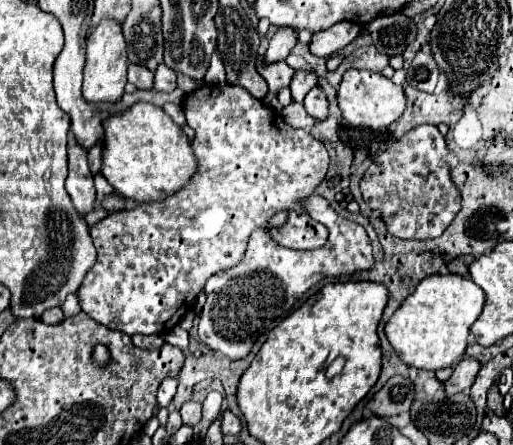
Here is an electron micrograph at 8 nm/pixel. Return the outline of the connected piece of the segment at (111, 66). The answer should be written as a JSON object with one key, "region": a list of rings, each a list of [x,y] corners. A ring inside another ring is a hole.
{"region":[[[103,20],[93,34],[87,36],[87,62],[83,70],[83,98],[91,104],[97,102],[119,102],[125,94],[127,84],[127,52],[121,26],[113,20]]]}

